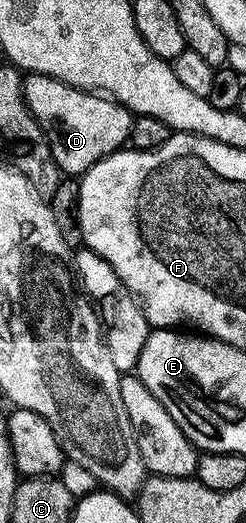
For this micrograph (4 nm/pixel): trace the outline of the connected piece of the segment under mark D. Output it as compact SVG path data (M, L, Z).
M32 75L23 76L23 97L47 135L60 173L88 172L97 161L120 151L130 141L133 113L118 100L50 78L40 81L45 92L32 92L33 82Z

